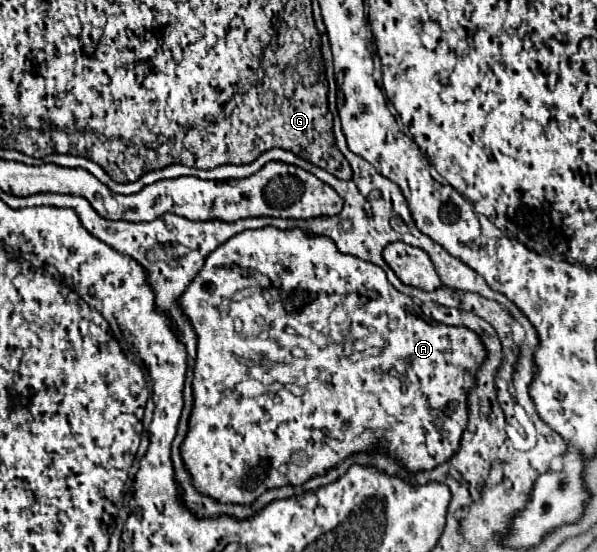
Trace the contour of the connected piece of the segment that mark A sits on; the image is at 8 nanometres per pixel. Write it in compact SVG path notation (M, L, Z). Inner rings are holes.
M264 227L242 231L208 255L204 267L180 295L178 305L188 317L198 339L198 355L192 381L194 405L188 419L188 433L180 445L182 461L198 493L212 497L218 503L252 505L264 491L284 487L288 483L300 487L308 479L328 473L354 453L372 453L384 449L408 473L430 471L458 453L462 431L468 425L468 395L476 385L476 373L480 365L488 357L486 345L468 327L426 323L420 319L412 309L412 306L416 306L412 298L396 291L388 283L382 267L356 259L354 255L340 253L332 239L326 235L310 235L300 227ZM258 273L270 279L273 309L282 308L280 310L283 312L279 315L290 319L280 321L286 325L280 327L282 333L274 333L278 339L272 339L276 342L273 343L273 351L270 347L270 353L268 349L262 351L258 347L260 339L256 341L252 333L252 339L244 339L244 335L234 331L234 307L230 307L228 315L222 315L220 311L222 301L232 297L236 291L258 287ZM362 289L374 289L380 299L364 297ZM293 291L307 291L312 297L304 307L290 313L285 310L280 298ZM338 335L348 339L344 343L344 353L338 351L342 349L342 341L338 341L342 337ZM242 379L304 385L306 393L288 395L288 391L282 388L277 395L269 393L258 397L243 397L234 391L234 385ZM438 417L444 417L442 427L438 427L434 421ZM280 465L288 467L284 475L280 473Z

